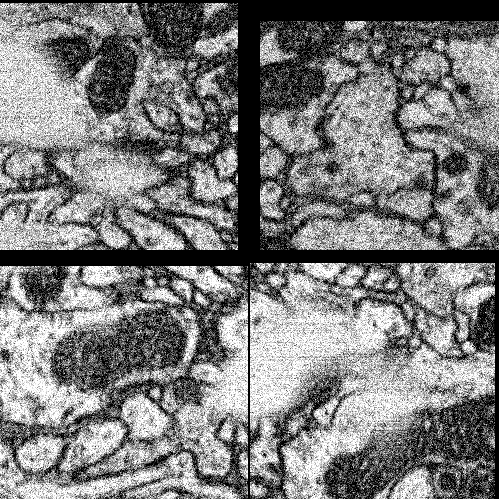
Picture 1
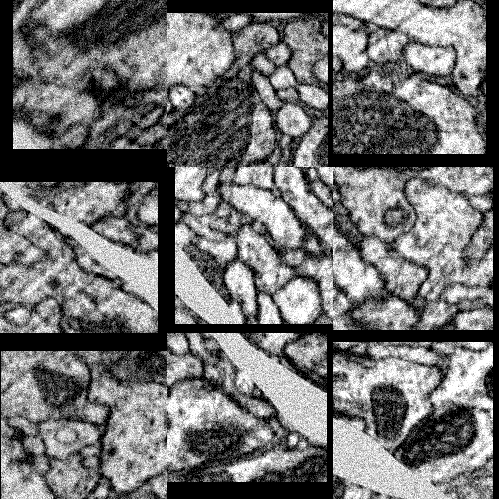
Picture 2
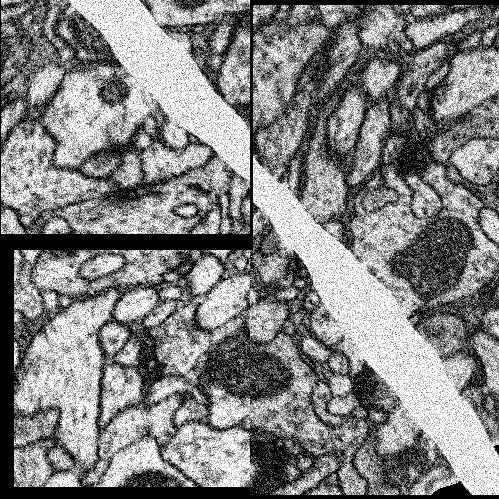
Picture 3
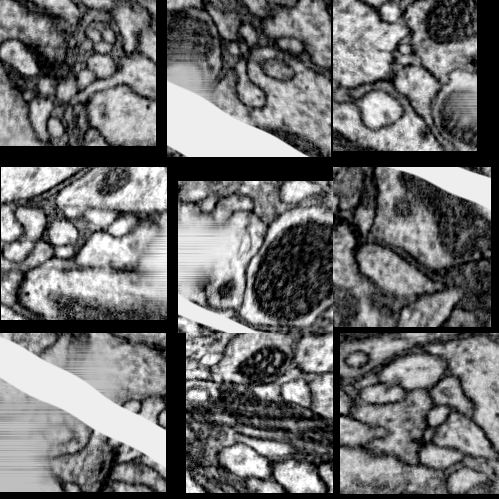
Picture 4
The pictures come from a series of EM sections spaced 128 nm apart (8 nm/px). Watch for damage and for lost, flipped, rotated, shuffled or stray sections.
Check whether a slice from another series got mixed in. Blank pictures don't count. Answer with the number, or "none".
none

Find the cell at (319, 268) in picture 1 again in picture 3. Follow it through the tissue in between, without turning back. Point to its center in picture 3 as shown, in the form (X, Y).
(134, 306)

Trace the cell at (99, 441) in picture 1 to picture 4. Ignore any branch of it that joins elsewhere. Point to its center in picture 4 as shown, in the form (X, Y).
(422, 319)

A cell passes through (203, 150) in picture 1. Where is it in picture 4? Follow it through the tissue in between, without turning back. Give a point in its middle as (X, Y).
(100, 251)

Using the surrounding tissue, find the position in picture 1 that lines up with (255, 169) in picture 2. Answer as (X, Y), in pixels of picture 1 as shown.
(265, 310)

